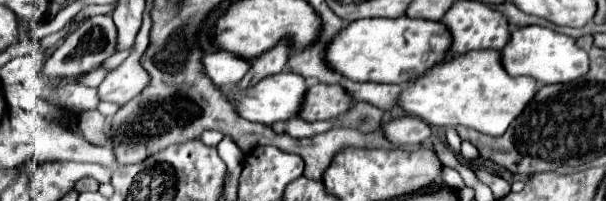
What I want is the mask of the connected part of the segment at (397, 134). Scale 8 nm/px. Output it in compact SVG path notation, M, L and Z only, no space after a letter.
M417 117L391 119L381 129L383 129L385 137L395 143L425 143L431 137L429 125L425 121L419 121Z

